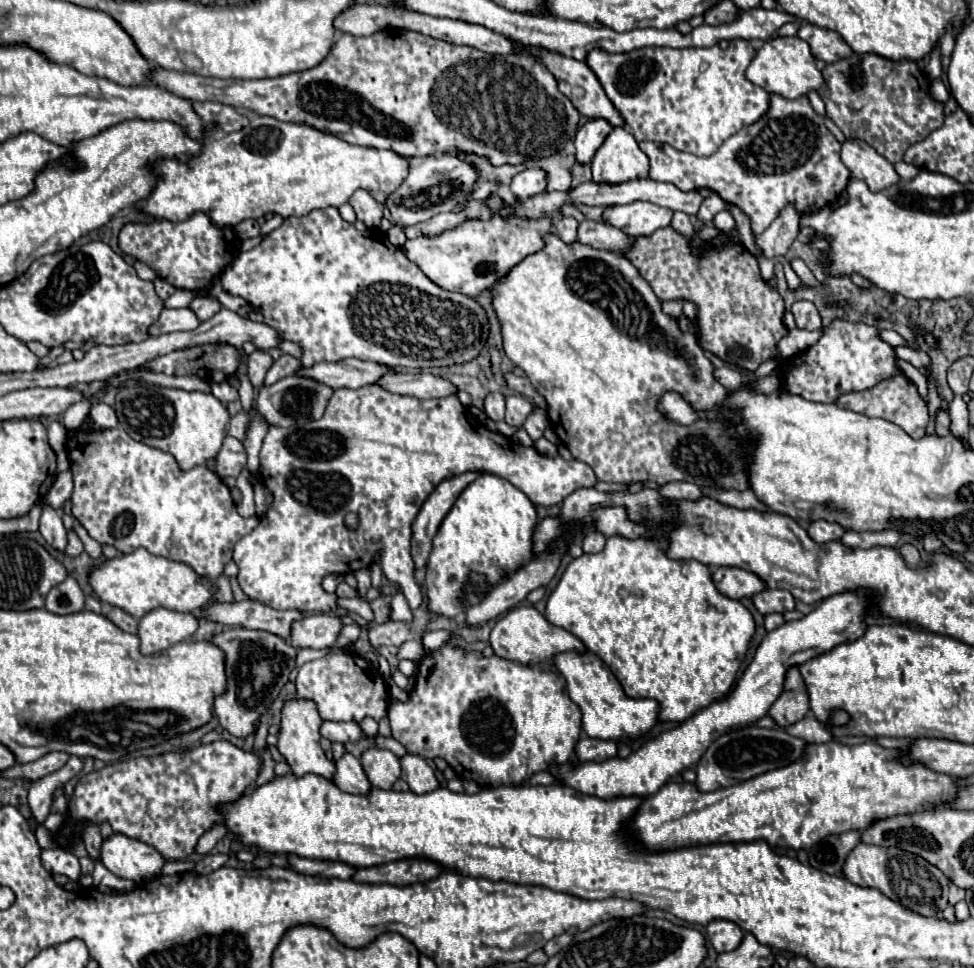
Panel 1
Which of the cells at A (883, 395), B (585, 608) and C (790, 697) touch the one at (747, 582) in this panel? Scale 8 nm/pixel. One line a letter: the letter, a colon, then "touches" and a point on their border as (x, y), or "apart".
A: apart
B: touches (719, 591)
C: apart

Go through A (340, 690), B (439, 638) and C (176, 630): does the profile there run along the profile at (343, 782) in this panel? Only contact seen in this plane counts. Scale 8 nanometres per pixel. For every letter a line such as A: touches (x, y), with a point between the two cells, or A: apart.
A: apart
B: apart
C: apart

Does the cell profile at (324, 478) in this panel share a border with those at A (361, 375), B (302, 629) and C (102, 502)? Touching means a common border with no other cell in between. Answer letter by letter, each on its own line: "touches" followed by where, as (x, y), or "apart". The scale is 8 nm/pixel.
A: touches (355, 388)
B: touches (318, 612)
C: touches (244, 536)

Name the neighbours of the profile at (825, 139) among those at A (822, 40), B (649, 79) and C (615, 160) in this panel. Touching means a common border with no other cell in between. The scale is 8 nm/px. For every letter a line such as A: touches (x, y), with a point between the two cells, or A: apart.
A: apart
B: touches (722, 142)
C: touches (647, 158)

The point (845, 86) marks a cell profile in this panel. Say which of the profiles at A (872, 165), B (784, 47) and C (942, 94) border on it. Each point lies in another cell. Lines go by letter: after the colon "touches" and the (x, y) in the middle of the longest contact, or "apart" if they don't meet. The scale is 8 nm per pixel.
A: touches (872, 147)
B: touches (822, 77)
C: touches (932, 96)

